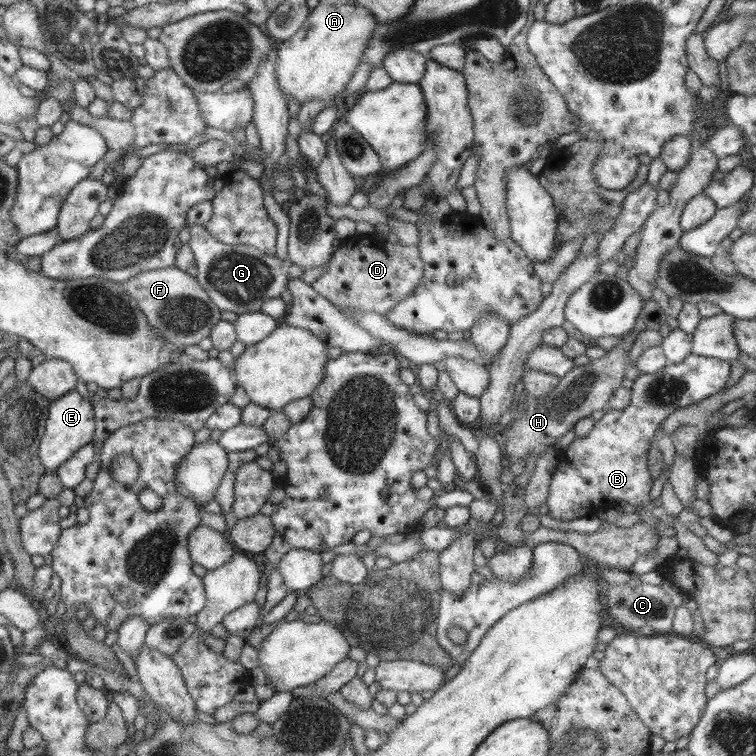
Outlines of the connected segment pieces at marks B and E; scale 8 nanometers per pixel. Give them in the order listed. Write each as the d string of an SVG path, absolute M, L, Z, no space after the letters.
M689 353L679 364L666 364L661 370L653 374L639 373L630 388L630 404L622 409L610 409L599 420L595 420L592 429L583 437L574 436L572 442L565 449L557 448L557 464L548 486L545 499L547 513L557 520L573 520L581 518L583 514L591 512L593 508L612 509L618 502L627 502L637 509L643 503L651 501L649 490L653 483L653 476L647 466L647 448L654 438L654 432L660 422L673 411L687 407L713 394L719 393L725 387L730 375L730 361L699 356Z
M76 391L67 392L50 402L44 432L35 452L46 472L55 472L79 447L91 443L95 430L93 413L91 402L83 399Z

